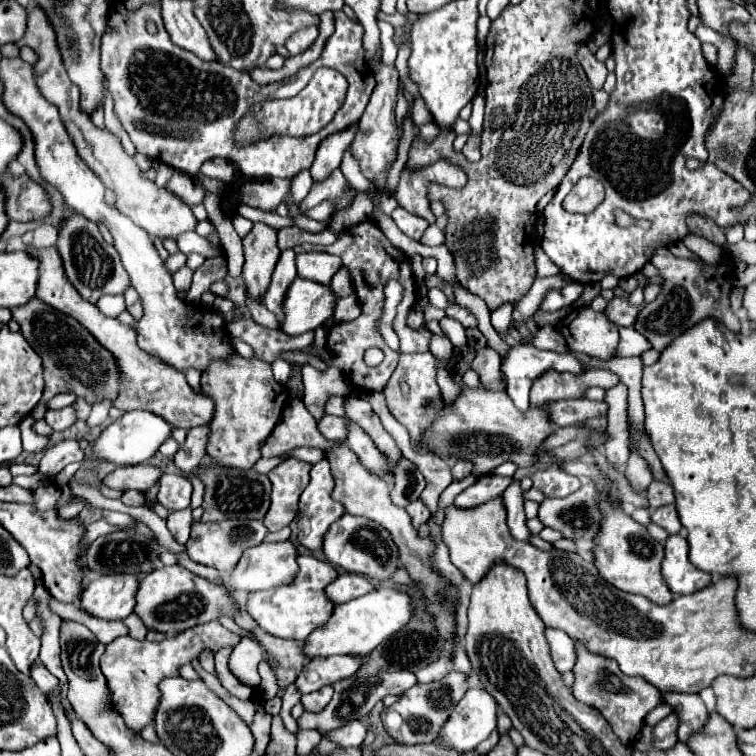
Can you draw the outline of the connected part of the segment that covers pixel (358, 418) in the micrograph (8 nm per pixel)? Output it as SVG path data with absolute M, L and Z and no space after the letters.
M349 396L345 400L345 412L347 412L347 418L351 422L359 424L373 438L373 442L377 444L377 448L383 450L391 462L399 460L399 456L401 456L399 448L395 446L393 438L385 432L379 416L373 412L371 404L365 398L351 398Z

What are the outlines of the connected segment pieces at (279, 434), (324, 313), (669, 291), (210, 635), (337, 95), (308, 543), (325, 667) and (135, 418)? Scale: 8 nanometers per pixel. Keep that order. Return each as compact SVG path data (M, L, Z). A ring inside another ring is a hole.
M291 398L287 402L287 408L283 410L283 420L279 420L275 430L263 444L263 456L281 456L299 446L315 446L327 452L338 444L338 441L326 440L319 432L313 416L305 410L301 400Z
M295 278L283 298L281 332L293 336L319 328L333 314L335 302L329 286Z
M657 248L651 264L659 268L661 276L665 278L661 294L643 306L643 310L637 316L635 328L647 336L647 340L653 344L655 350L667 348L671 340L681 336L685 330L693 328L701 320L707 318L717 318L723 322L731 332L739 332L739 318L731 312L729 306L729 292L731 292L731 282L725 276L733 276L733 266L731 260L725 258L719 266L709 266L705 262L693 262L693 260L683 260L673 256L667 248ZM727 280L727 282L725 282Z
M211 620L207 624L199 624L195 628L189 628L173 638L165 638L161 642L139 642L131 636L115 638L111 644L107 644L103 656L101 656L101 670L107 678L107 688L111 692L111 704L115 712L121 714L125 724L139 734L145 726L155 722L155 708L159 706L159 684L165 678L179 676L179 668L183 664L191 664L193 660L199 660L205 650L219 652L219 648L225 646L237 646L241 642L241 636L229 632L223 628L217 620Z
M320 68L311 78L311 84L307 84L297 96L291 100L275 100L269 104L263 104L257 114L263 116L263 120L269 120L273 124L263 124L265 132L283 132L291 136L309 136L319 132L327 122L333 120L335 112L343 106L343 100L347 96L347 80L341 78L337 70Z
M327 460L317 462L310 470L310 481L299 500L299 518L297 518L297 540L301 546L321 550L323 534L327 528L339 520L345 512L343 504L331 498L333 476Z
M331 656L331 658L311 658L295 680L301 694L315 692L327 684L335 684L343 678L353 676L363 664L365 656Z
M143 410L127 412L119 420L111 422L91 442L89 462L111 462L115 466L137 466L137 464L143 464L149 456L153 456L157 452L157 448L169 436L171 436L171 426L163 418L159 418L159 416L151 414L151 412L143 412Z

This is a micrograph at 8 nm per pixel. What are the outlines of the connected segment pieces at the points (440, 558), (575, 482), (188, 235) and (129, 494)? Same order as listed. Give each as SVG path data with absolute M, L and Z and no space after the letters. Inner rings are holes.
M429 520L429 526L431 526L431 536L433 536L433 542L435 542L435 568L455 586L459 586L465 578L463 574L451 564L449 560L449 554L447 554L447 546L441 542L441 536L439 536L439 530L435 528L435 524Z
M557 466L531 474L531 480L533 480L533 486L541 490L547 498L565 498L581 486L579 478L559 470Z
M185 232L181 236L177 236L177 246L183 254L189 254L189 252L199 252L203 254L205 258L209 256L215 256L215 252L211 250L209 242L205 238L201 238L197 232Z
M127 490L121 500L123 500L123 504L127 504L127 506L143 506L145 494L143 494L141 490Z

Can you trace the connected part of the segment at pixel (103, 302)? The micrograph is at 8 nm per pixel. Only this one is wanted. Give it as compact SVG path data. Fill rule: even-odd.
M123 294L119 296L101 296L99 302L97 302L97 308L107 314L107 316L119 316L123 310L125 310L125 300L123 300Z

